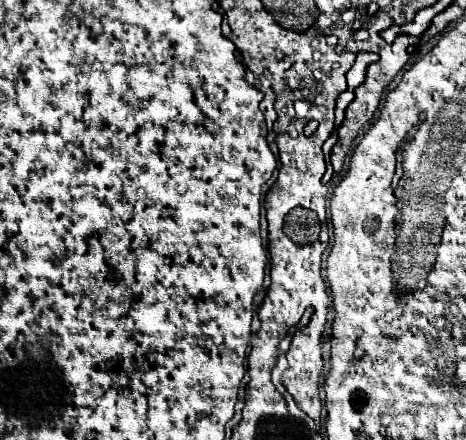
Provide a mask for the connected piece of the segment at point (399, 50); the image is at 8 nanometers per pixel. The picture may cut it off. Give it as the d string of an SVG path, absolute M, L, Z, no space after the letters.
M399 35L393 45L383 47L383 55L377 61L377 65L381 67L381 77L385 79L385 87L395 79L395 75L403 69L403 65L409 61L409 53L407 47L413 45L411 37L407 35Z

